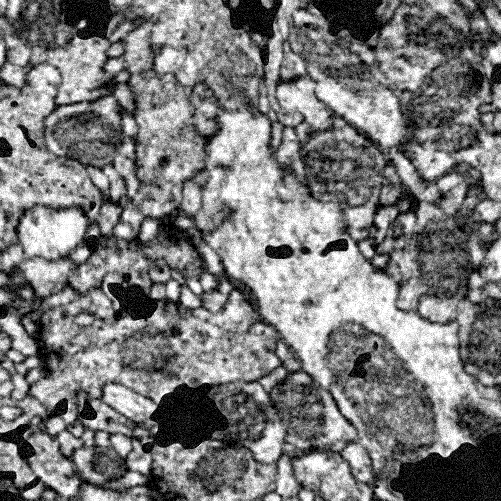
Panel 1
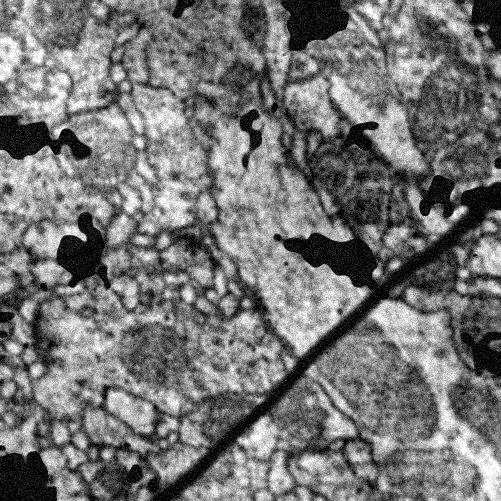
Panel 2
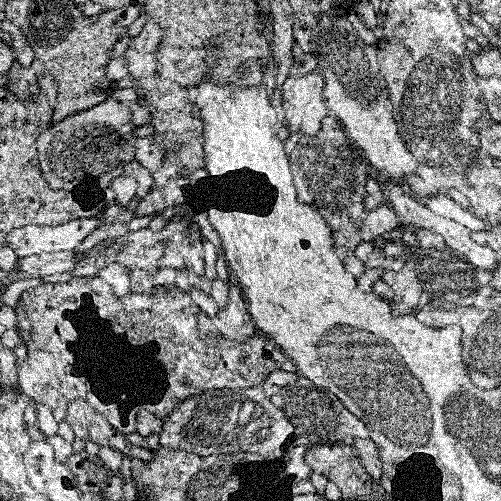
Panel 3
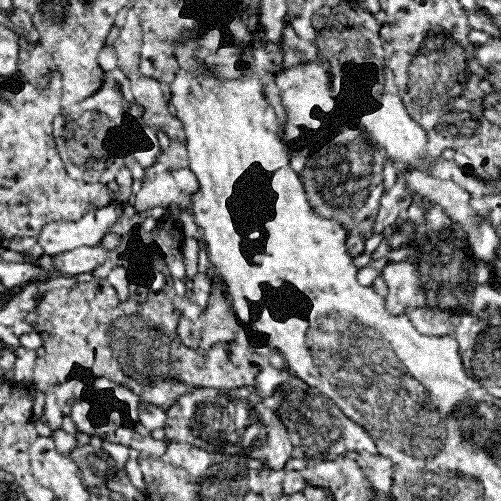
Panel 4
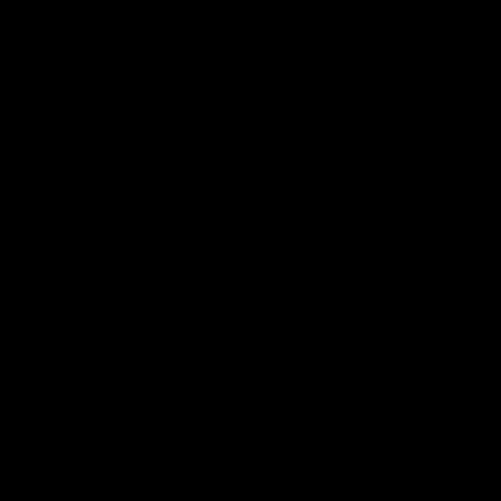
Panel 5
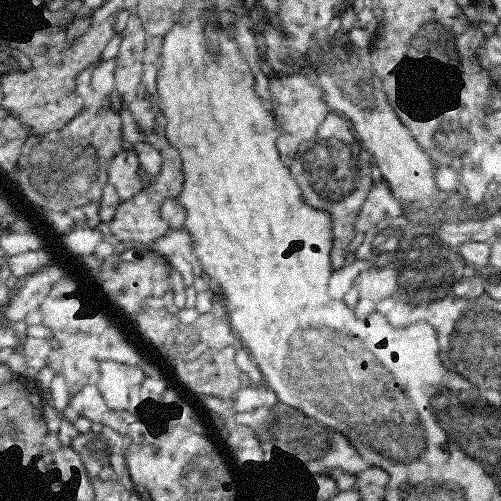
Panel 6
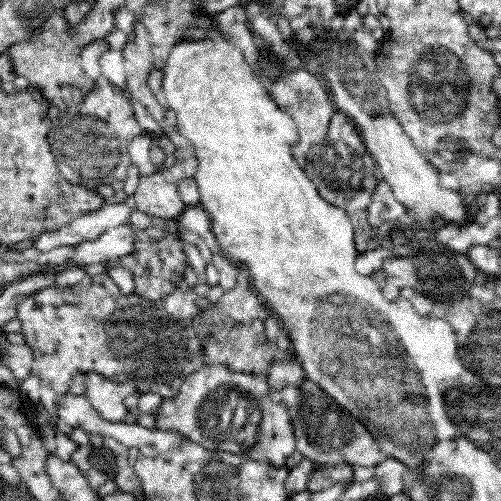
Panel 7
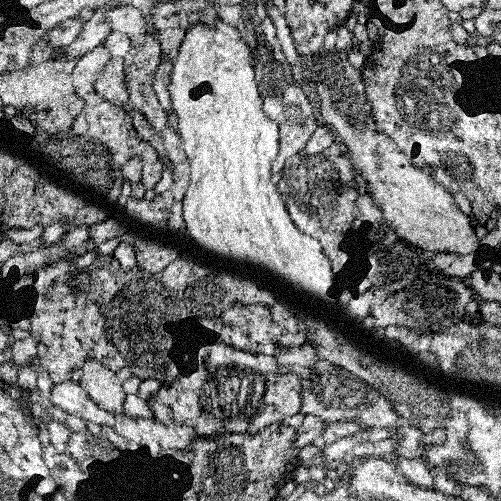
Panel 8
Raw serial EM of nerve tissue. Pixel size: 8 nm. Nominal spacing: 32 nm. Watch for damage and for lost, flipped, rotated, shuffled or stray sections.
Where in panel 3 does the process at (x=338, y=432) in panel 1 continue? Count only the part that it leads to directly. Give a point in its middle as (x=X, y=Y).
(x=321, y=417)

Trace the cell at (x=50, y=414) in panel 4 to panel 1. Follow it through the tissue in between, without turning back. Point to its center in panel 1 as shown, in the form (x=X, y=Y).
(x=55, y=425)

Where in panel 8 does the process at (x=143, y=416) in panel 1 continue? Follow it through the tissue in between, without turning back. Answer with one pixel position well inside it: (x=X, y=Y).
(x=108, y=390)

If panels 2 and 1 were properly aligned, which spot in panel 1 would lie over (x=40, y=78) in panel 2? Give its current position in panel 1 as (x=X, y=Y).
(x=26, y=76)

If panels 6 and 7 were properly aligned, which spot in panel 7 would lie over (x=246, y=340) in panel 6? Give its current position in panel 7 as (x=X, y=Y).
(x=273, y=308)

